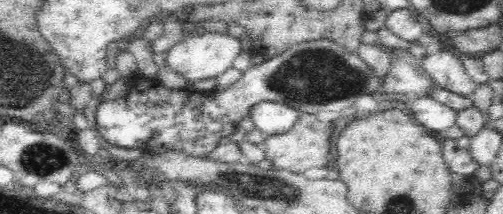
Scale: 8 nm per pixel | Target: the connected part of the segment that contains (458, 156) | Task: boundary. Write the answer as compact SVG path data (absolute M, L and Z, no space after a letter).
M463 134L457 139L446 138L443 141L443 156L451 173L457 178L473 176L473 173L481 167L481 162L473 158L471 152L471 138Z

